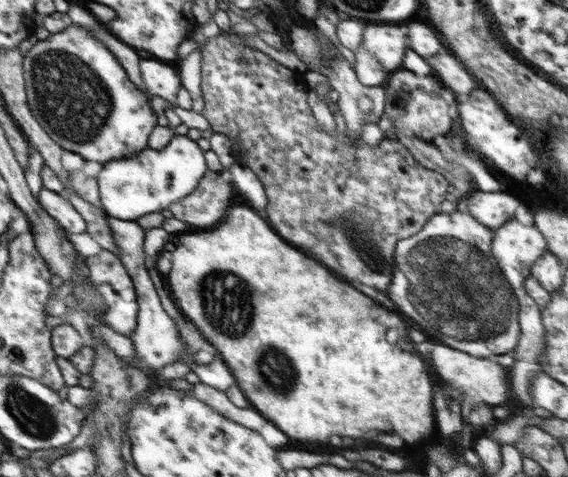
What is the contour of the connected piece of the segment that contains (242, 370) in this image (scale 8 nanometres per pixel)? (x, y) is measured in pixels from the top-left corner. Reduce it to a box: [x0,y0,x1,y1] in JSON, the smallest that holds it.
[165,206,436,449]

